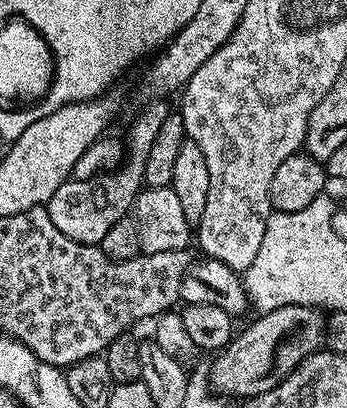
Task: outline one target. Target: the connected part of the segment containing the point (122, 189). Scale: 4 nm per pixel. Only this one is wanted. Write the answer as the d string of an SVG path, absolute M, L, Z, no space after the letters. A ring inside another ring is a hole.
M156 100L146 107L147 111L128 128L125 133L126 158L122 166L112 170L110 174L102 174L89 180L68 180L53 192L47 201L49 220L69 236L69 240L77 240L86 246L99 246L105 240L105 232L117 224L117 220L128 217L132 213L135 198L144 189L145 163L149 161L149 152L153 148L153 139L161 124L173 112L172 107L163 100Z

